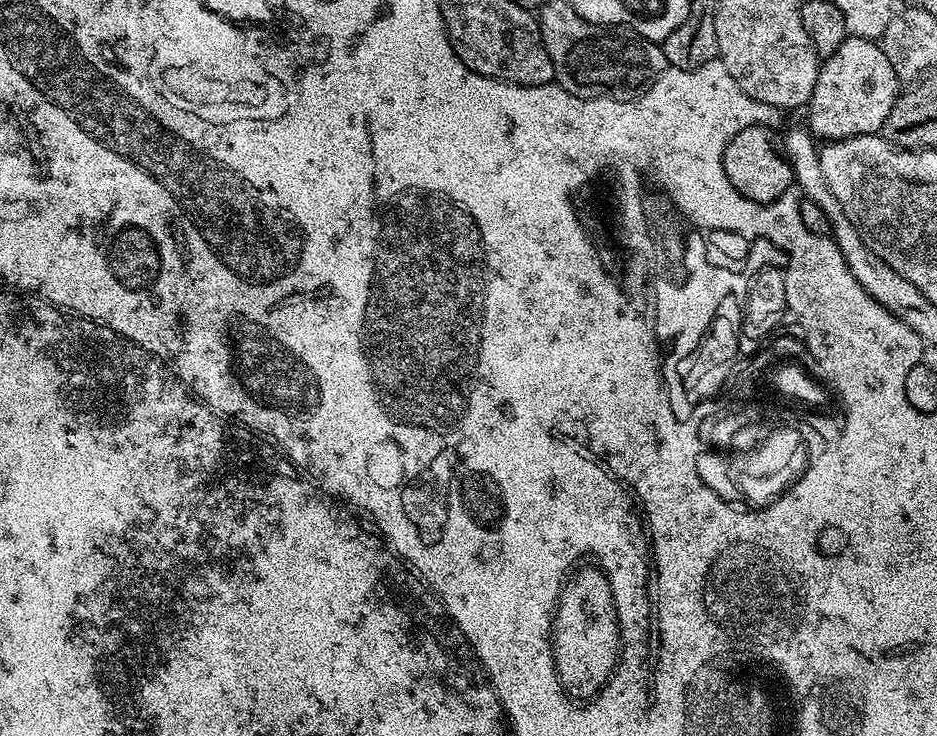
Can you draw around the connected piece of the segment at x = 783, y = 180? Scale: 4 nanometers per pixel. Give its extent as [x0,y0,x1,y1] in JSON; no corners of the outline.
[724,123,794,205]

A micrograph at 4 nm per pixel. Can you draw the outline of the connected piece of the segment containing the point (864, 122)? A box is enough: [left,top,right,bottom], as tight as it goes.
[806,35,902,142]

